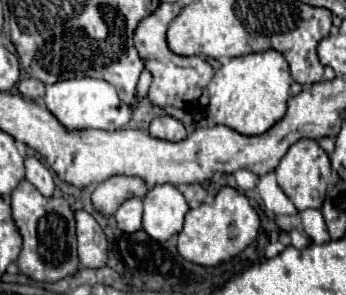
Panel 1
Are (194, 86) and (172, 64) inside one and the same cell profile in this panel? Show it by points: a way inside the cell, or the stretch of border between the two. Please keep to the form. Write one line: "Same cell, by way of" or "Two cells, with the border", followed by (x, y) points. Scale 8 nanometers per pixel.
Same cell, by way of (192, 74), (176, 73)

